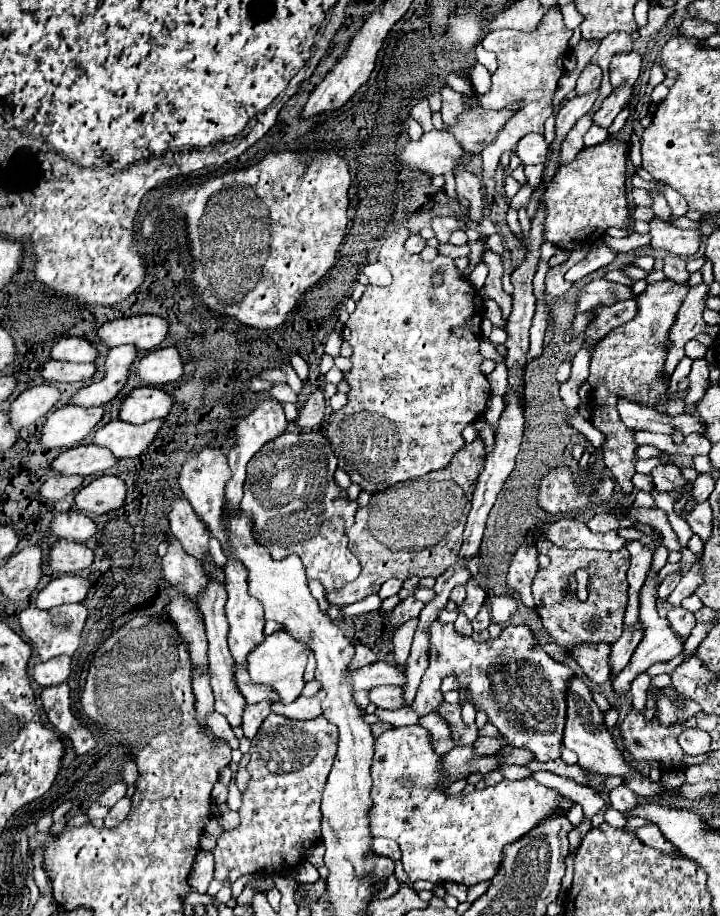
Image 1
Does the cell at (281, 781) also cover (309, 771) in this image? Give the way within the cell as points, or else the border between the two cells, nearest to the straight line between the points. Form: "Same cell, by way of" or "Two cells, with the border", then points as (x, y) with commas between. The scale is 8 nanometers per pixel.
Same cell, by way of (295, 776)

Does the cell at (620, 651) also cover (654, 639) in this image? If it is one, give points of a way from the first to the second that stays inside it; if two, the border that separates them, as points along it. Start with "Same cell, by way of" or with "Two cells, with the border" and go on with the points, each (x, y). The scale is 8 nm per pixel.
Two cells, with the border (613, 676), (619, 674), (627, 666), (639, 642), (642, 642), (644, 628), (642, 623), (638, 621)

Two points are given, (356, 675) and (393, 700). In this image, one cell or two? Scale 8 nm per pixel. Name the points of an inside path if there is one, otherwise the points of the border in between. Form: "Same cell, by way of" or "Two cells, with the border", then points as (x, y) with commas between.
Two cells, with the border (370, 691), (373, 688), (378, 688), (381, 686), (402, 687)

